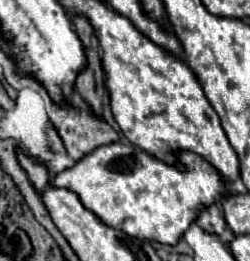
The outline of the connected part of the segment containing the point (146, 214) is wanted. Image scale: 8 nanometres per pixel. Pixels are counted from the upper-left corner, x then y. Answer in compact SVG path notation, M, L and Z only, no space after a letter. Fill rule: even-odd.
M112 143L84 155L72 167L54 177L54 187L74 191L82 205L108 227L120 229L130 237L176 245L180 235L198 217L202 205L210 205L224 195L224 181L210 163L196 153L180 153L184 171L166 165L136 145Z

